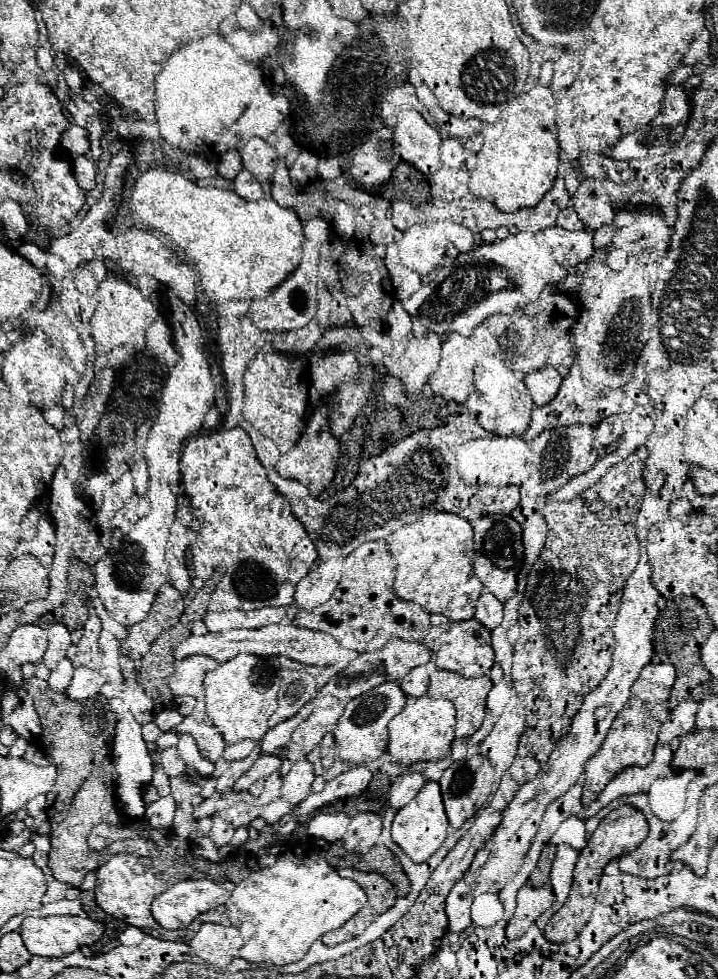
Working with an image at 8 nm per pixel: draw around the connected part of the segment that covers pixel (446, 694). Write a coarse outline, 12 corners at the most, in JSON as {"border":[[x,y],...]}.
{"border":[[445,669],[429,677],[429,697],[453,701],[455,737],[473,735],[485,719],[493,683]]}

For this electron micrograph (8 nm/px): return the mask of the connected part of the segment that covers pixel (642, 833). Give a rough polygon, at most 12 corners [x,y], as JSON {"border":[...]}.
{"border":[[609,811],[585,841],[567,901],[545,939],[565,943],[587,925],[607,861],[647,837],[645,815]]}

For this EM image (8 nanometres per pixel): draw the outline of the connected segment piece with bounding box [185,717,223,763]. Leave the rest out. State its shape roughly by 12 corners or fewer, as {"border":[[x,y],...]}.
{"border":[[185,721],[201,755],[211,763],[221,757],[221,733],[211,723]]}

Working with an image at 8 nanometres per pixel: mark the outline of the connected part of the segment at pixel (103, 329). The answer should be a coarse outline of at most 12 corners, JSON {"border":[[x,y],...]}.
{"border":[[115,277],[99,283],[93,365],[143,349],[155,305]]}

